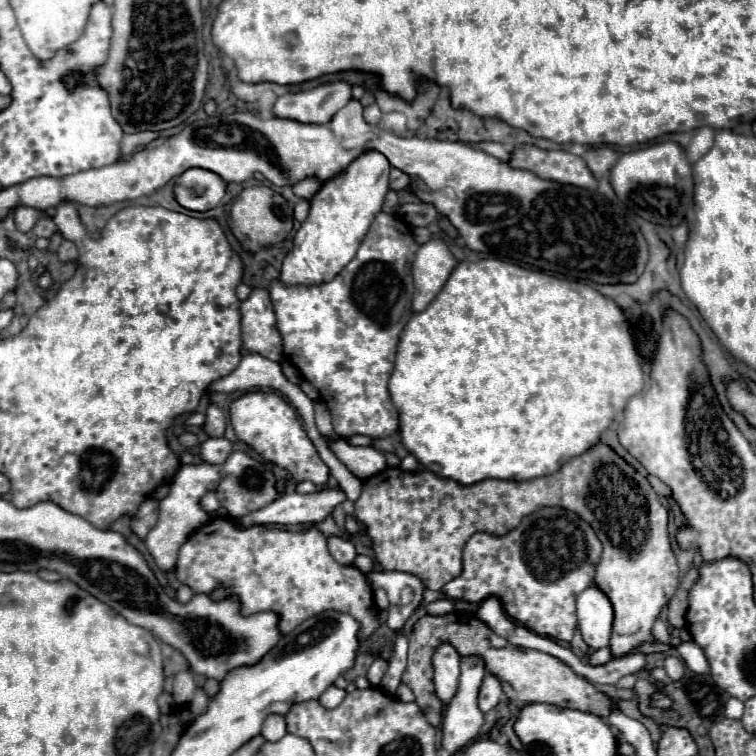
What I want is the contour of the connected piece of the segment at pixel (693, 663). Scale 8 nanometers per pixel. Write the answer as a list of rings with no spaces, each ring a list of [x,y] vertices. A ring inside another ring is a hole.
[[[694,641],[680,643],[676,649],[690,671],[694,671],[694,673],[708,673],[708,661],[704,657],[704,651]]]

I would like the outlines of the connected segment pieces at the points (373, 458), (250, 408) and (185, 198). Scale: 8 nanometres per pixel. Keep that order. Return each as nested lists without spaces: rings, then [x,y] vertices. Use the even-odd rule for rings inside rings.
[[[346,437],[328,439],[328,447],[362,481],[366,481],[368,477],[386,469],[384,453],[374,449],[374,447],[352,445]]]
[[[252,391],[232,401],[230,405],[230,423],[234,427],[236,437],[246,443],[250,449],[260,453],[266,461],[286,469],[290,473],[288,487],[296,487],[302,481],[312,481],[316,485],[326,485],[330,469],[320,459],[314,443],[302,429],[296,411],[276,393]]]
[[[188,169],[176,179],[174,195],[178,203],[192,211],[208,211],[216,207],[226,193],[226,183],[206,169]]]

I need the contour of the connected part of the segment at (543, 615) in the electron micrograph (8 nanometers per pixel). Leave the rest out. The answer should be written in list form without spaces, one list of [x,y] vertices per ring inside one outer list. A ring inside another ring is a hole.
[[[544,507],[530,513],[504,537],[476,533],[464,547],[464,571],[442,587],[446,599],[480,603],[496,597],[504,611],[530,631],[570,641],[576,629],[576,597],[594,583],[602,543],[592,527],[576,513],[560,507]]]

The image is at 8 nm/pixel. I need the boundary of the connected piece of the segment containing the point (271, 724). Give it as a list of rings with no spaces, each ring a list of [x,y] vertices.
[[[268,715],[262,725],[262,737],[268,741],[278,741],[286,735],[284,715]]]

